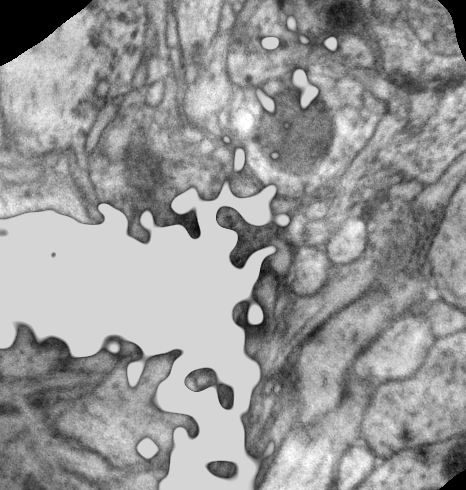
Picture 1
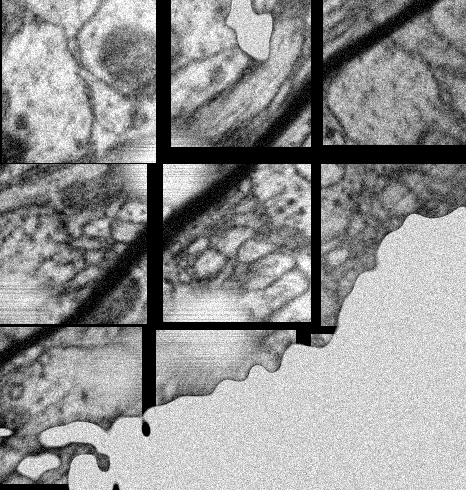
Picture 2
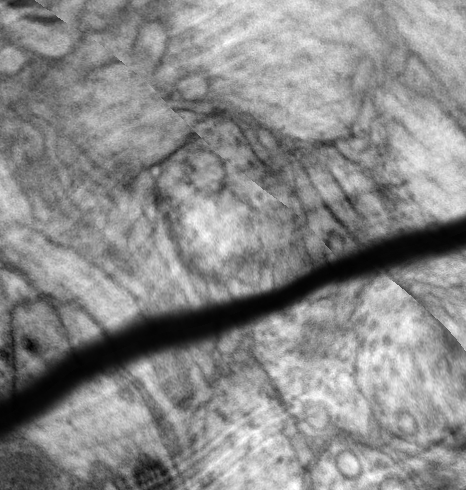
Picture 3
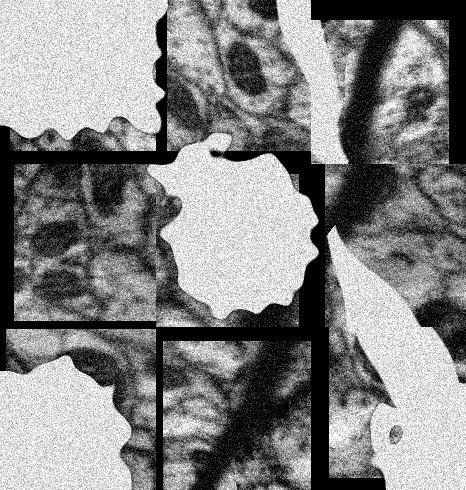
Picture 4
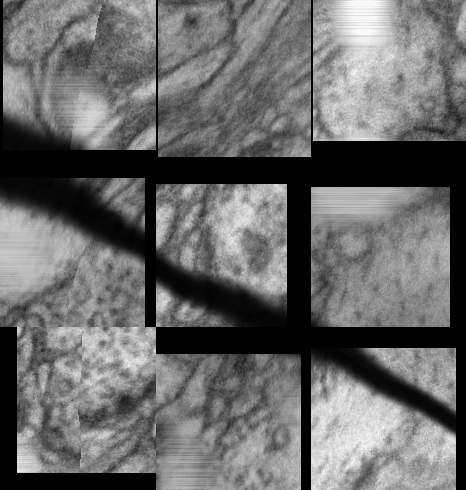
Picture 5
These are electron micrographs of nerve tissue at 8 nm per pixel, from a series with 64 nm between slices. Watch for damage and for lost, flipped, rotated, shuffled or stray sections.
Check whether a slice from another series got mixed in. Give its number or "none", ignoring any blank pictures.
4

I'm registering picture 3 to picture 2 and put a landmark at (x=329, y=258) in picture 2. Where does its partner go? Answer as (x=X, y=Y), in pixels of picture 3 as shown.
(x=265, y=141)

